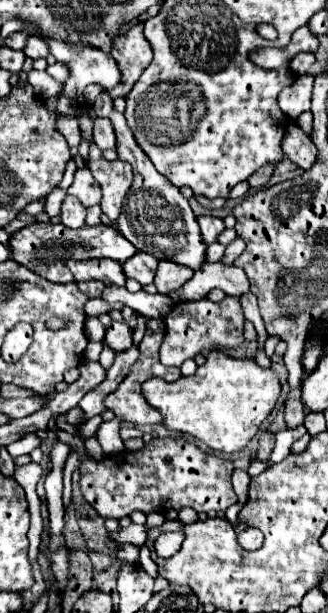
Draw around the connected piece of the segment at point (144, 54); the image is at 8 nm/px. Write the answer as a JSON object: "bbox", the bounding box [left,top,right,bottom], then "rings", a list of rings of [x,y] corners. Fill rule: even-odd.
{"bbox":[110,22,152,98],"rings":[[[138,22],[126,34],[118,34],[112,42],[110,54],[122,70],[122,84],[110,90],[110,96],[124,98],[142,74],[142,70],[152,62],[152,46],[150,42],[146,42],[144,24]]]}

